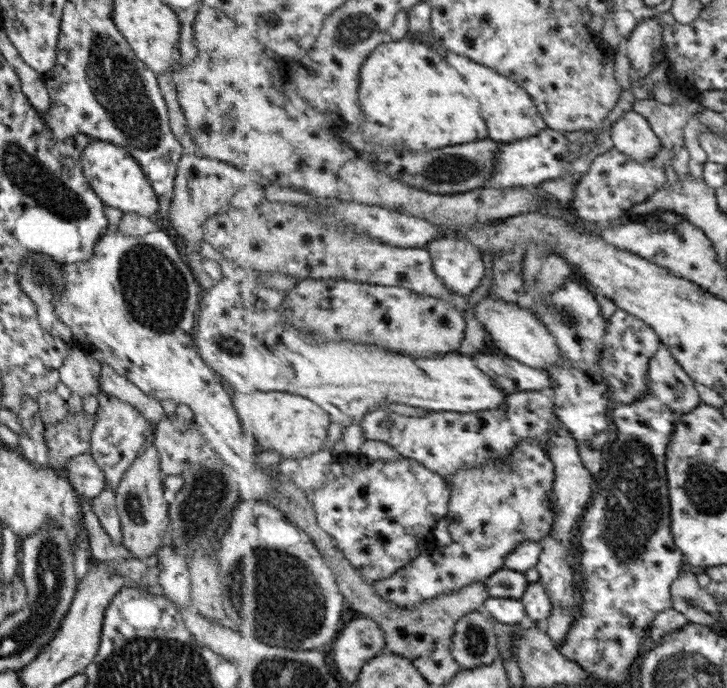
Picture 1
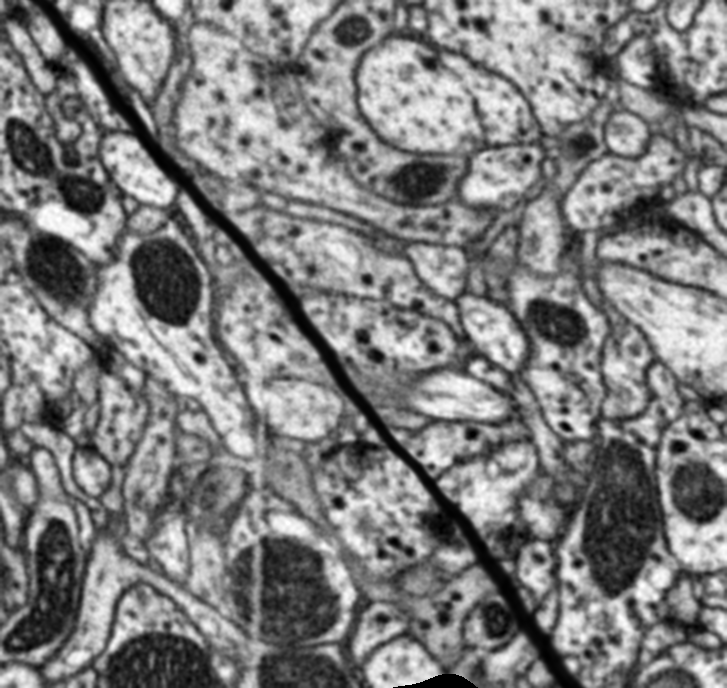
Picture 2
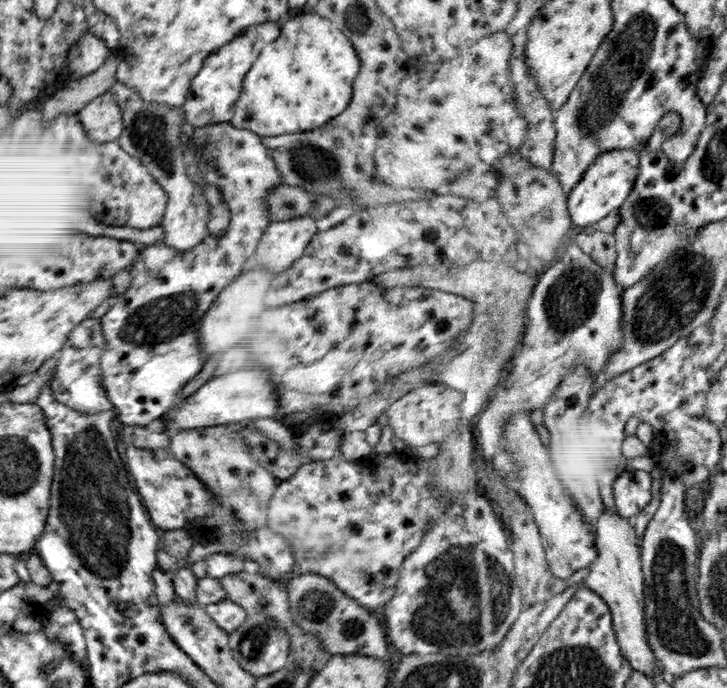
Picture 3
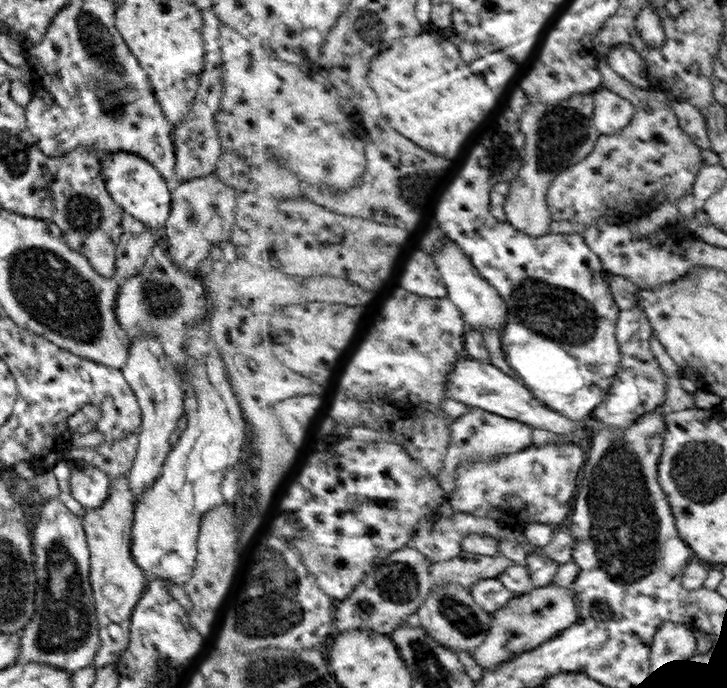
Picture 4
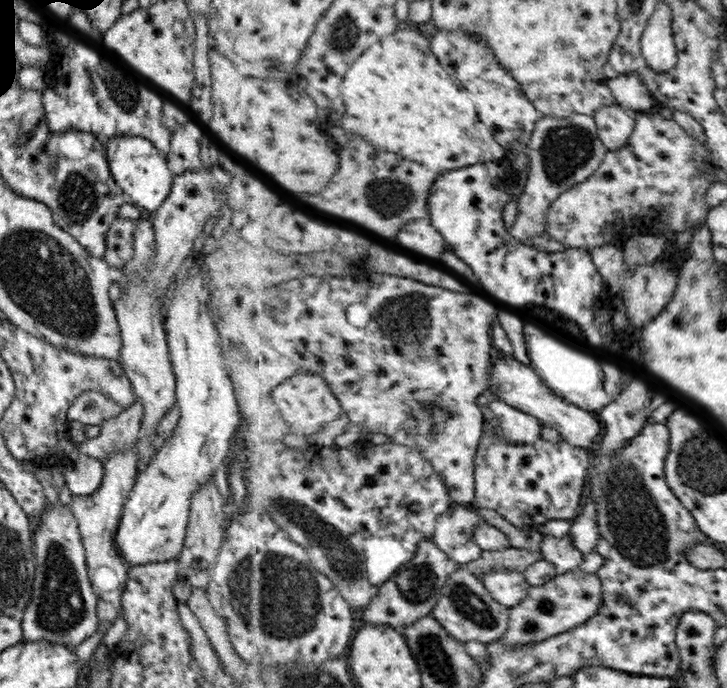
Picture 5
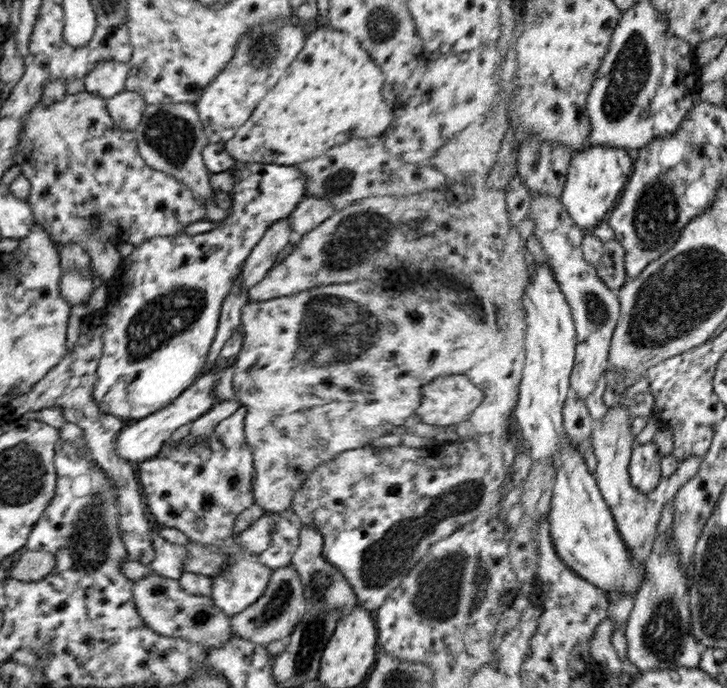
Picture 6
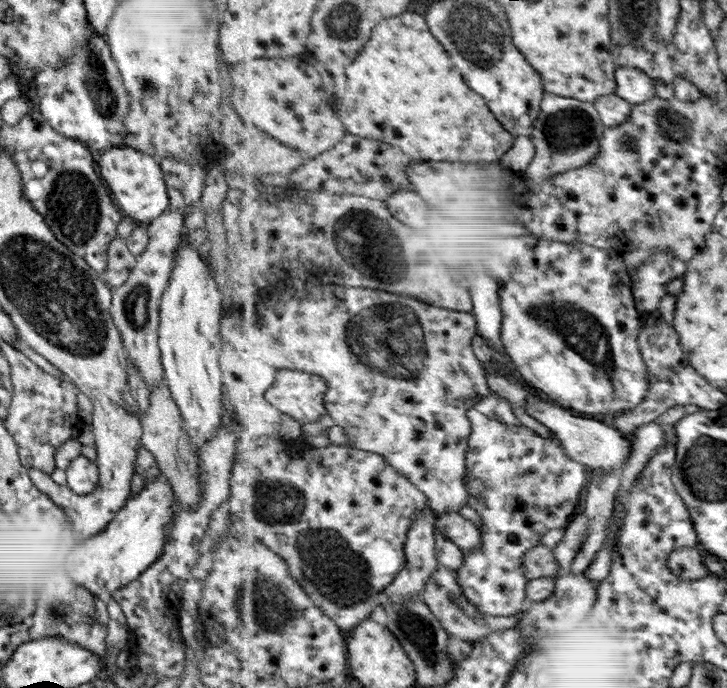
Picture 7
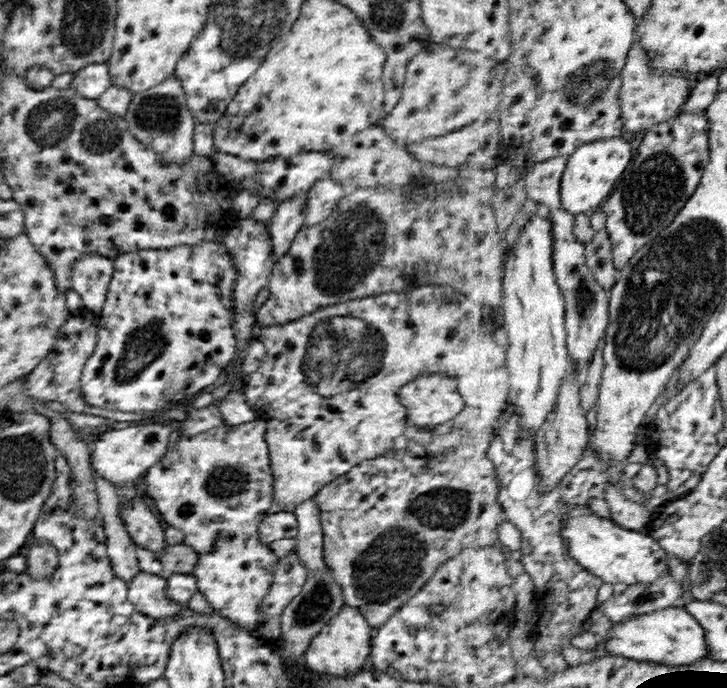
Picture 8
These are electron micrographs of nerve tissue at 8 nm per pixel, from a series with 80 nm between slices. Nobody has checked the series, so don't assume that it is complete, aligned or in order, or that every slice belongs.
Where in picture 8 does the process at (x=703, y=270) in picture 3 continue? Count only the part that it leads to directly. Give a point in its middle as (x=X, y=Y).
(x=659, y=302)

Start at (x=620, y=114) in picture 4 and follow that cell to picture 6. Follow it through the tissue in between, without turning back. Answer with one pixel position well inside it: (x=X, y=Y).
(x=123, y=110)

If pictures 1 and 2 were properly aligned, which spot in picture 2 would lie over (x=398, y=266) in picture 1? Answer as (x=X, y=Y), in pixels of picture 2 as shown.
(x=382, y=278)

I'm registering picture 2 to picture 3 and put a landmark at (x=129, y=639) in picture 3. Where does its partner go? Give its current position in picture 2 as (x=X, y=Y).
(x=590, y=656)

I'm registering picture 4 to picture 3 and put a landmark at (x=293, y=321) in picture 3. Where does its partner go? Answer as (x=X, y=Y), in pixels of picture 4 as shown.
(x=417, y=310)

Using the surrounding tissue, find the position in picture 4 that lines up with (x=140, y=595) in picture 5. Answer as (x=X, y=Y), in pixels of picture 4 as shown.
(x=150, y=613)

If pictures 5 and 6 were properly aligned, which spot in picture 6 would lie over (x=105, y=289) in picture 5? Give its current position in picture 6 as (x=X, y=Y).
(x=623, y=303)

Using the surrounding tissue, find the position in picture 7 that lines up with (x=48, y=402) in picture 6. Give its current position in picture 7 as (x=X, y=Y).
(x=686, y=396)

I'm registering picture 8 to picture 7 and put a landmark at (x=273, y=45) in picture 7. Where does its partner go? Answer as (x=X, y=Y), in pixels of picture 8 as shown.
(x=457, y=36)

